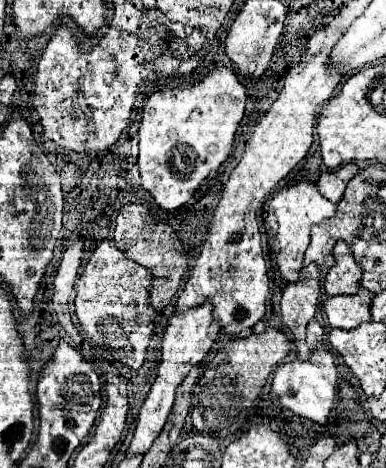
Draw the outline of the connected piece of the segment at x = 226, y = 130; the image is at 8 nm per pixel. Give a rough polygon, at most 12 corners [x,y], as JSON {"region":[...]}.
{"region":[[231,68],[153,92],[141,186],[183,206],[229,158],[245,110]]}

